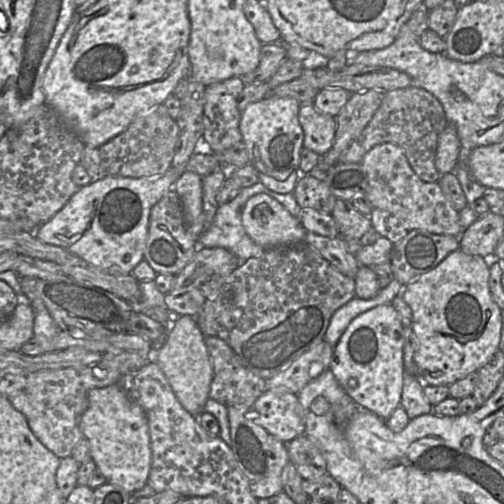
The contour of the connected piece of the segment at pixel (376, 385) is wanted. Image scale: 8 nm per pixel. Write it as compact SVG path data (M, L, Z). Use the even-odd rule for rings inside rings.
M392 304L378 305L356 316L334 346L330 369L358 404L386 420L400 406L403 379L403 325Z

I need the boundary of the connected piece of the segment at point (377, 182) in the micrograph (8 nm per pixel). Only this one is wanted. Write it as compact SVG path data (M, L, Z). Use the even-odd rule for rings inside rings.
M381 143L371 148L360 163L367 175L365 196L371 203L370 219L376 232L393 244L411 230L459 237L464 230L457 211L443 193L438 182L424 182L411 168L402 148Z

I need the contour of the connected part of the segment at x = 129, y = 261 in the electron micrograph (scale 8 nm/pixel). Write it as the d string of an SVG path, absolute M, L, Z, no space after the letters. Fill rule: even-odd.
M202 148L190 157L185 166L171 166L164 174L155 178L107 176L102 179L93 179L88 185L79 187L50 220L41 224L34 231L34 235L40 241L62 247L99 269L112 274L131 274L134 267L144 259L152 207L170 189L173 189L175 182L185 171L194 172L205 177L220 167L222 165L216 155Z

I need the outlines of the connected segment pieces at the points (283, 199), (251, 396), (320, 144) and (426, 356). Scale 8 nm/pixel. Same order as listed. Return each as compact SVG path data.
M259 181L255 185L242 188L240 193L230 202L220 205L216 211L215 217L205 231L197 238L199 247L204 248L225 248L233 253L241 262L245 262L250 258L260 257L266 250L262 246L256 244L245 232L242 225L242 210L249 198L256 194L264 193L280 202L294 217L300 219L302 208L297 203L293 193L281 194L274 192Z
M206 336L205 343L213 364L209 397L229 405L252 407L266 391L263 379L244 367L231 346L223 339Z
M313 103L300 105L299 123L303 129L303 147L319 156L324 155L333 145L336 132L336 118L319 112Z
M457 249L449 253L436 267L432 270L420 275L412 282L403 286L401 297L409 305L412 310L412 330L416 337L416 348L414 351L414 361L418 367L418 376L425 385L447 385L456 382L457 380L465 378L472 372L478 371L482 366L488 363L495 352L499 349L499 342L502 329L501 309L492 299L489 289L490 276L489 258L484 258L478 255L468 255L463 251Z

